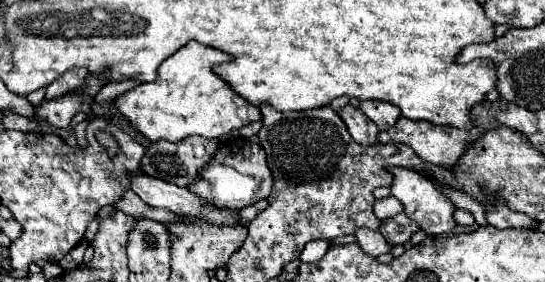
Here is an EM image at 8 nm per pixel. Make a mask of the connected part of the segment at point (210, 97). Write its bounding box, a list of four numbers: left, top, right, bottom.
[116,41,262,141]

